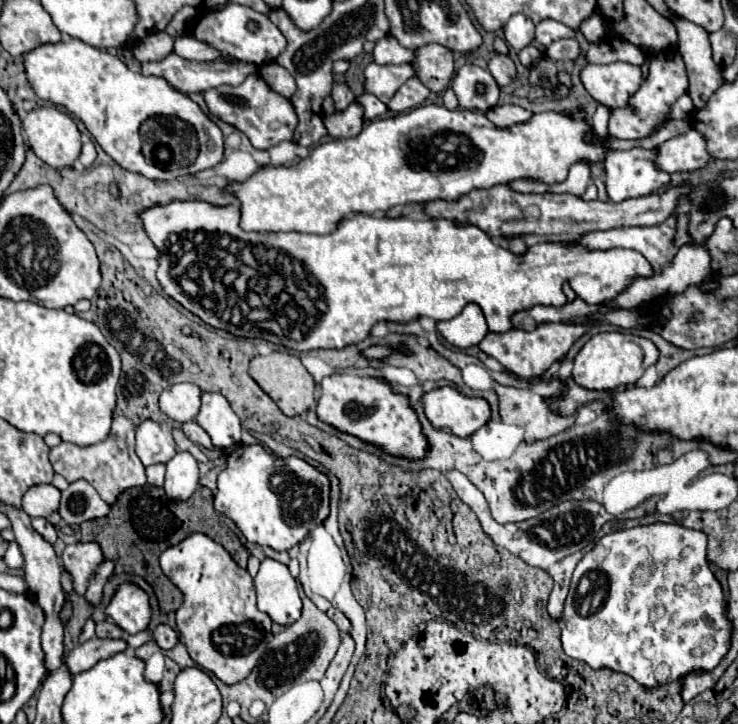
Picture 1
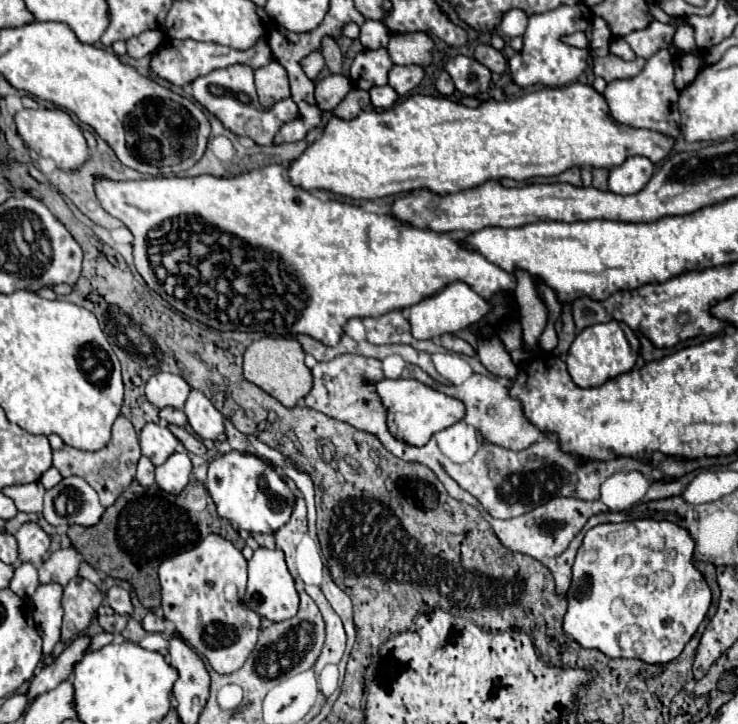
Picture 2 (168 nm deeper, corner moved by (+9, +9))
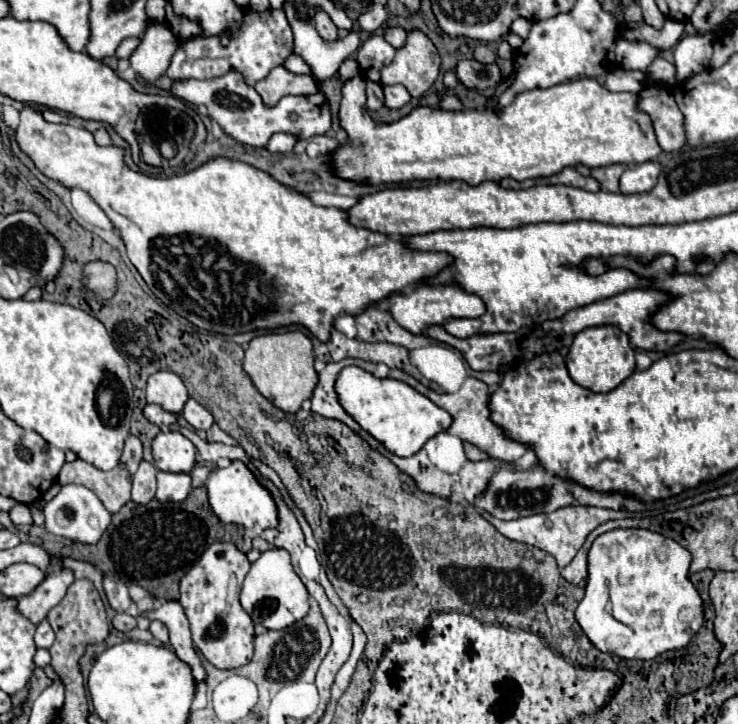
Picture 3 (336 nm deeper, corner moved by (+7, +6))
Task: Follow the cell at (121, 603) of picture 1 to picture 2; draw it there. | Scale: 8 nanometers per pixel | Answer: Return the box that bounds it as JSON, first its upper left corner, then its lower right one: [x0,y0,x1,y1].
[108,587,132,615]

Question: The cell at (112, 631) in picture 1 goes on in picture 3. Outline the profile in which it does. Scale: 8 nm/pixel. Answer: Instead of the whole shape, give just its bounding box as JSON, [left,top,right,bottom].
[112,612,136,632]

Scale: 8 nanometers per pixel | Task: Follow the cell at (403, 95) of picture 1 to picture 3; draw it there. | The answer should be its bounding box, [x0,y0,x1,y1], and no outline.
[380,30,440,98]

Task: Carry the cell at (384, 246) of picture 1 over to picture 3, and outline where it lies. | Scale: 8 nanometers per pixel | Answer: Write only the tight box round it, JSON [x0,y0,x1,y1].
[16,106,452,342]

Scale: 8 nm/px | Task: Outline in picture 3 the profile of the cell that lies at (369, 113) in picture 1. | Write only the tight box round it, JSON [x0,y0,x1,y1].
[384,86,410,108]

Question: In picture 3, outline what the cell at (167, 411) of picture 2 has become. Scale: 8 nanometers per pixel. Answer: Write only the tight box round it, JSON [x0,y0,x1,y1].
[142,404,178,426]

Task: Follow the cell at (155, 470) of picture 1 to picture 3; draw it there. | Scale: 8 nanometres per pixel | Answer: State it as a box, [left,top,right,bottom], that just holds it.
[132,460,156,504]

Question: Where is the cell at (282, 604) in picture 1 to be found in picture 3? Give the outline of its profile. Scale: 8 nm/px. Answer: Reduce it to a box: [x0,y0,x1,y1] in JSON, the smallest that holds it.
[240,548,308,630]

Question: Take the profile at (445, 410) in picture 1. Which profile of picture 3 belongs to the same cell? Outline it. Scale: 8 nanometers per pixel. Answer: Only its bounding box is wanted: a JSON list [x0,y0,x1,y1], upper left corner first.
[336,366,452,456]

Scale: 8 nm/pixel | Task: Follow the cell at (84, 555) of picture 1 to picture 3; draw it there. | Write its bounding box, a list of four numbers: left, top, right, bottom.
[16,568,74,624]

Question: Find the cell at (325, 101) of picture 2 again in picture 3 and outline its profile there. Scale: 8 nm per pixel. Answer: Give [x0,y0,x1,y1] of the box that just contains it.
[338,58,360,82]

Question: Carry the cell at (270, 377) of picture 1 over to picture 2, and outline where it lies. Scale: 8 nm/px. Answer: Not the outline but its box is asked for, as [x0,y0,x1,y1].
[244,337,312,407]

